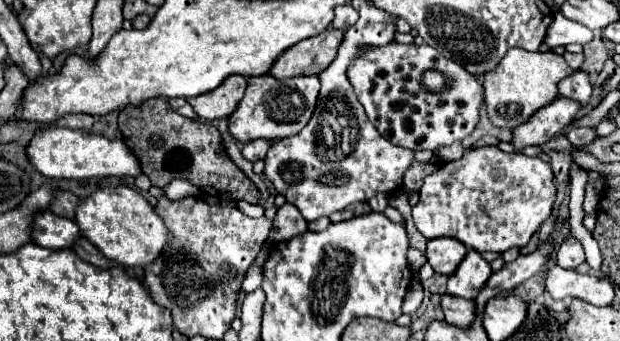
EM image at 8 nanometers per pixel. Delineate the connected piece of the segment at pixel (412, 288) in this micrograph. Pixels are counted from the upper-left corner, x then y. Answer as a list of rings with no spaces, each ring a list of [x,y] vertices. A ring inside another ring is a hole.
[[[413,281],[409,286],[406,297],[402,303],[402,312],[412,315],[420,307],[424,296],[424,291],[420,283]]]

